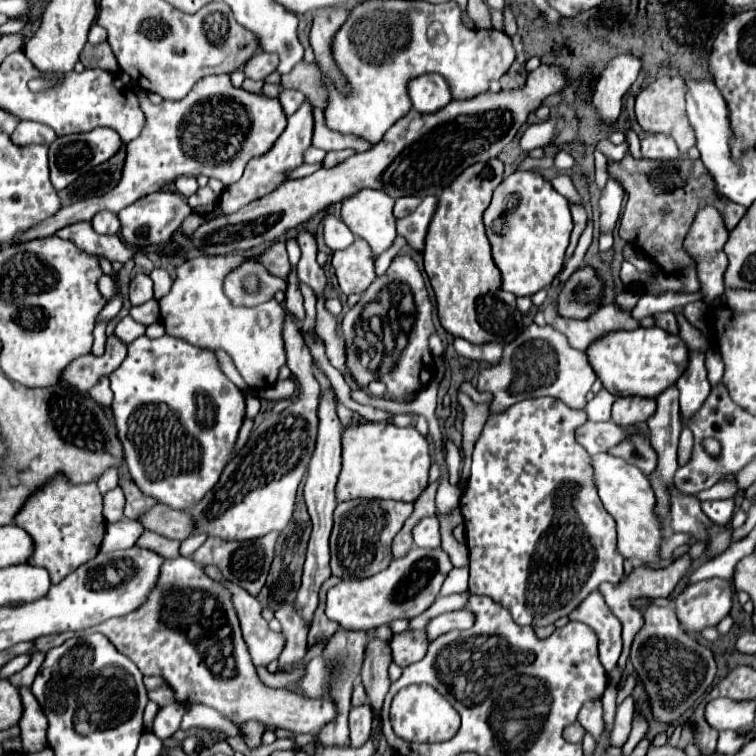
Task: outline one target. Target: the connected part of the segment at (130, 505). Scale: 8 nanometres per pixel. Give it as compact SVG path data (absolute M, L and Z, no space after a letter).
M119 475L119 487L125 491L125 517L127 519L137 519L141 513L145 513L153 503L157 503L153 497L143 495L131 479L127 479L125 475Z

